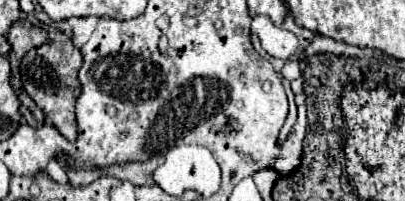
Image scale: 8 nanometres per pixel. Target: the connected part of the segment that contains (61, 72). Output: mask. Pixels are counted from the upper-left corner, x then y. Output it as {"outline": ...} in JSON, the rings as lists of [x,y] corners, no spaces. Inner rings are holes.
{"outline":[[[45,27],[49,33],[49,41],[37,49],[31,49],[25,59],[21,61],[21,81],[25,91],[31,95],[31,99],[43,109],[47,115],[47,121],[57,127],[57,131],[67,139],[75,141],[77,139],[77,119],[75,119],[75,101],[79,97],[79,67],[83,65],[83,55],[81,51],[73,45],[71,37],[67,33],[59,33],[59,29]],[[45,79],[45,87],[43,87]],[[77,81],[77,85],[75,85]],[[77,87],[77,95],[75,95]]]}

